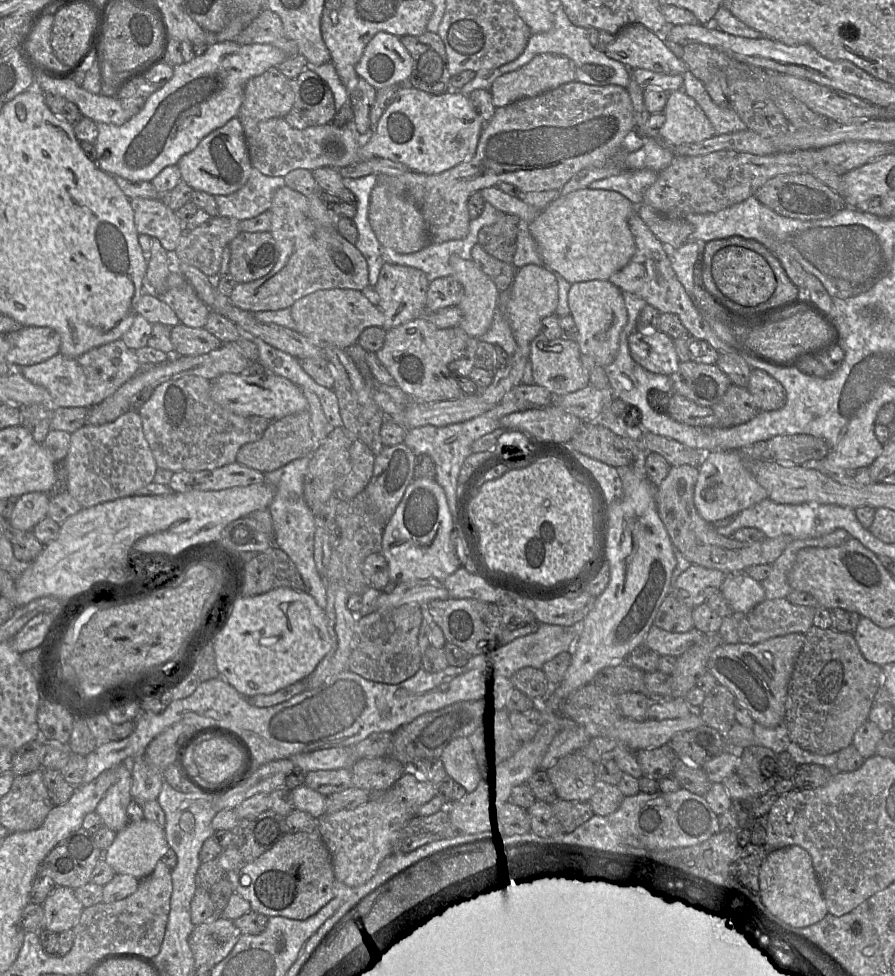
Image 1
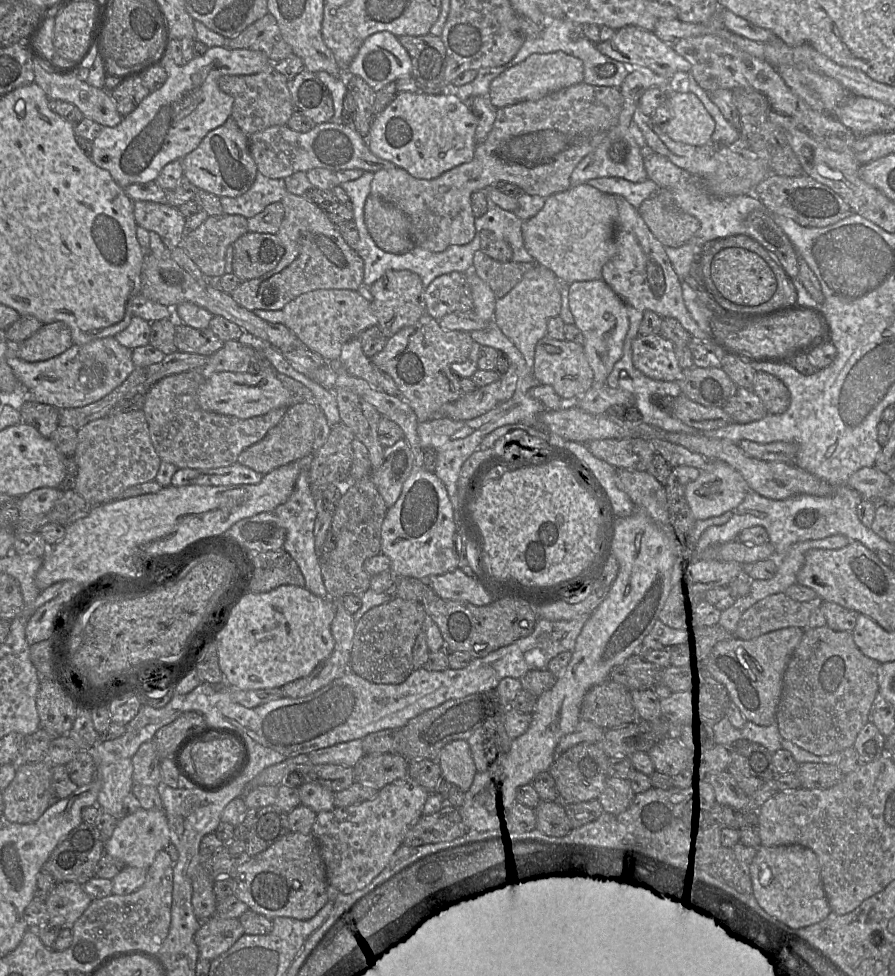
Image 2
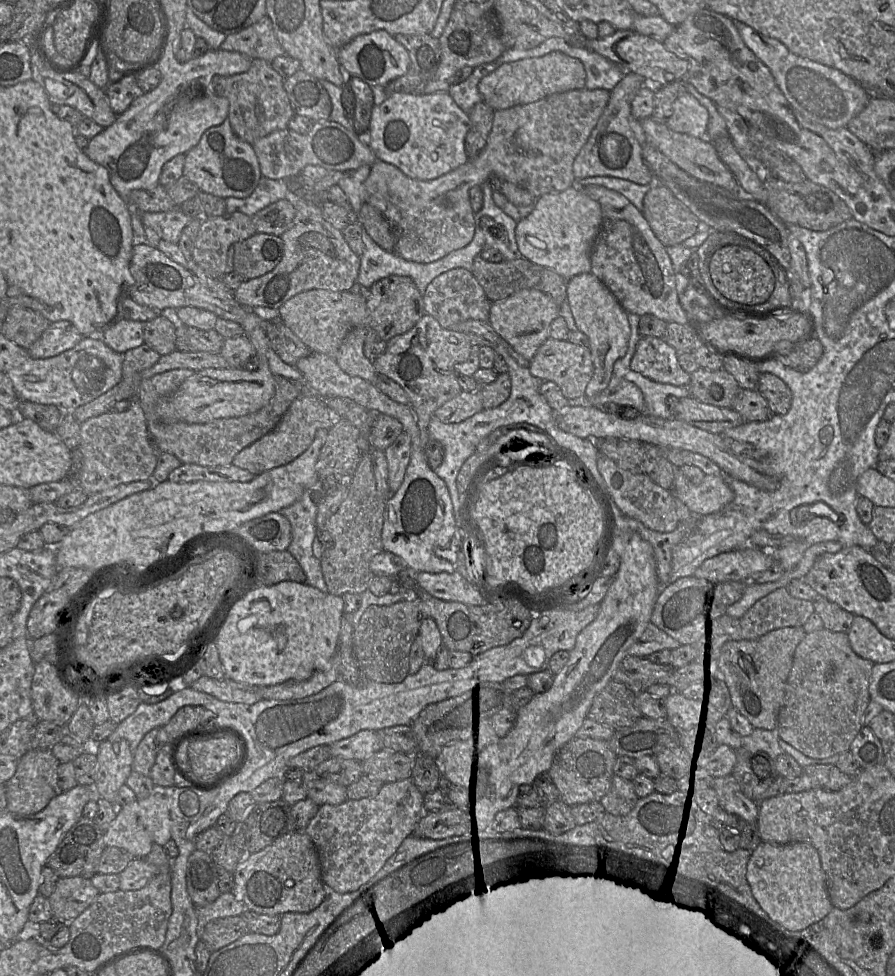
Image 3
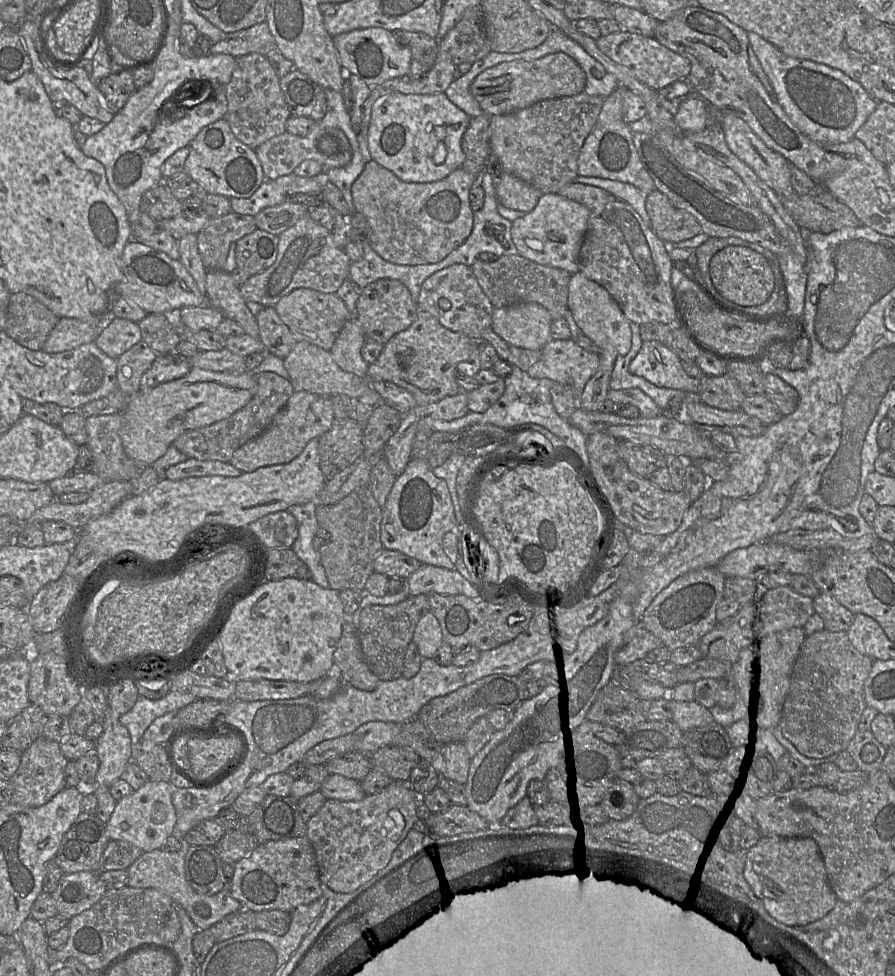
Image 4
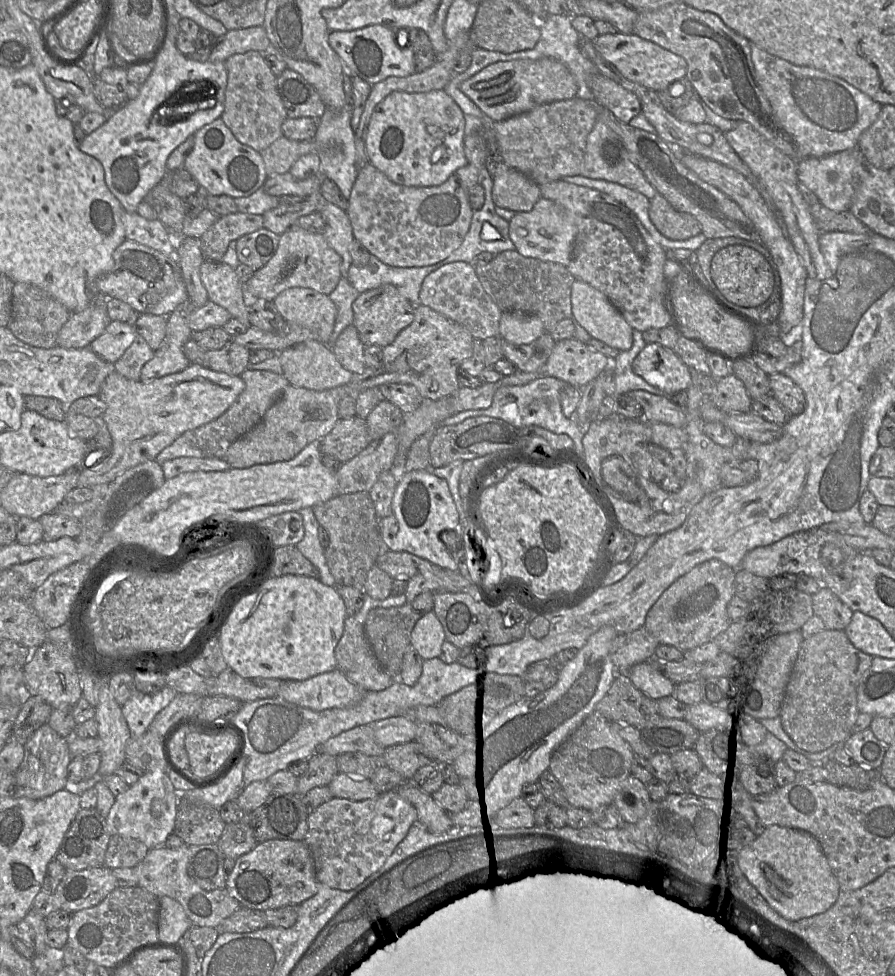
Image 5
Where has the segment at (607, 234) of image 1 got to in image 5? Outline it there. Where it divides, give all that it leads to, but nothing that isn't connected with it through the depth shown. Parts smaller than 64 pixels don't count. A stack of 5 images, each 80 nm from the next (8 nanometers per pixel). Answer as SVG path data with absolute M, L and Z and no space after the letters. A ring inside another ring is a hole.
M540 197L528 212L517 212L509 221L509 237L515 250L525 257L555 262L567 267L577 236L574 215L552 200Z

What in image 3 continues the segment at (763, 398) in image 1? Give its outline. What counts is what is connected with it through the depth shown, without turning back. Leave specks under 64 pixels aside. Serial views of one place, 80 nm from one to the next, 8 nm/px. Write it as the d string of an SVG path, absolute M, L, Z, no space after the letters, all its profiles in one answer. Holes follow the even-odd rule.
M760 373L757 391L767 400L773 415L785 415L790 410L792 392L779 377Z

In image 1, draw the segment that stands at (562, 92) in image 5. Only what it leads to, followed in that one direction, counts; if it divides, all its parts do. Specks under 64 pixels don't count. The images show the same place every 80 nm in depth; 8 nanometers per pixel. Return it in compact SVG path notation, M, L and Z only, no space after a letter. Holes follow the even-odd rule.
M550 53L539 54L521 68L505 73L493 82L490 89L493 103L496 108L503 107L522 98L534 97L560 85L573 82L575 69L574 62L565 56Z

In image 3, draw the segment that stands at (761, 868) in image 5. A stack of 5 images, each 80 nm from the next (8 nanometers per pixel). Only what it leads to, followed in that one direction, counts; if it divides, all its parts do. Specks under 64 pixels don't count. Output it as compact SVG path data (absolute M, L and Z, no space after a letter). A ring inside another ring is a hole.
M761 841L752 850L747 866L747 880L752 893L768 913L768 915L784 927L792 930L800 930L824 918L833 908L832 901L826 885L821 858L818 850L808 842L790 842L786 844L775 844Z

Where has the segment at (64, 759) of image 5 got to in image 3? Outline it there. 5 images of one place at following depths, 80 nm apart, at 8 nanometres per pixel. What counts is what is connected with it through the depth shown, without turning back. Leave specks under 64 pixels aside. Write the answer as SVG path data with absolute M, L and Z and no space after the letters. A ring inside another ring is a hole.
M30 749L19 760L14 776L5 784L7 807L5 811L27 817L42 811L49 802L61 794L57 769L59 760L51 749Z

